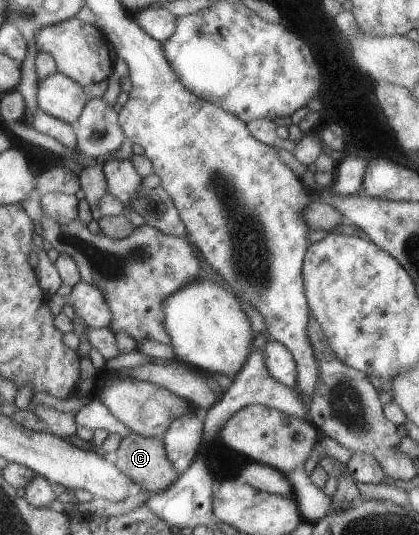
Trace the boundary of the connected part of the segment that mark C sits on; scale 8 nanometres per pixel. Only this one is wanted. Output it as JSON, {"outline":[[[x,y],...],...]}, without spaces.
{"outline":[[[132,432],[121,440],[115,453],[117,468],[147,492],[158,493],[167,490],[179,478],[179,472],[167,458],[162,439],[144,437]]]}

